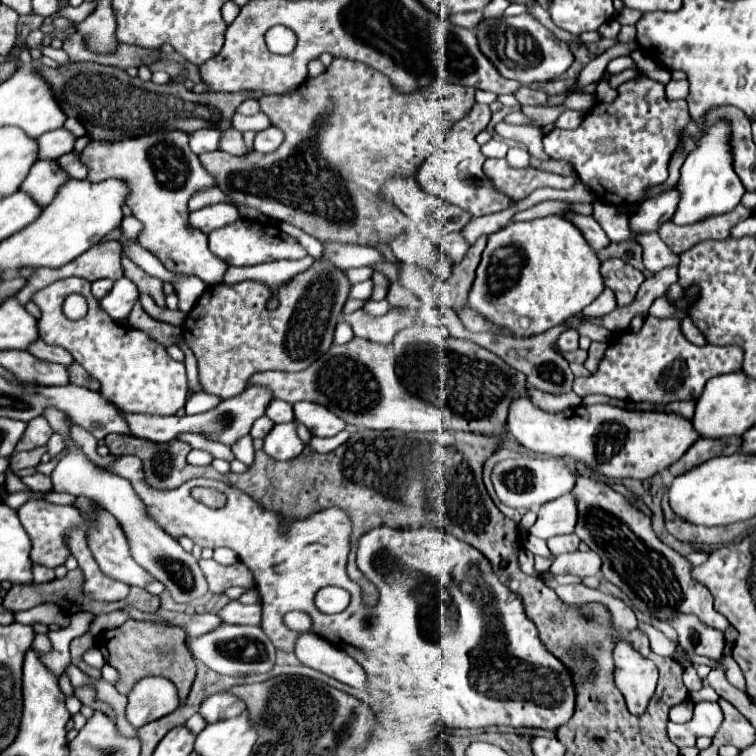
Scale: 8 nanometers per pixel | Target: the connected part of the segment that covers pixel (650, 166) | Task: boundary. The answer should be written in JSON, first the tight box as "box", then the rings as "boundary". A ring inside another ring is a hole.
{"box":[543,76,689,206],"boundary":[[[637,76],[619,86],[615,102],[597,102],[579,128],[553,128],[543,136],[543,150],[551,160],[569,162],[579,180],[593,192],[595,200],[623,206],[641,204],[649,188],[667,180],[667,162],[677,150],[681,134],[689,124],[685,100],[667,100],[661,82],[649,76]]]}

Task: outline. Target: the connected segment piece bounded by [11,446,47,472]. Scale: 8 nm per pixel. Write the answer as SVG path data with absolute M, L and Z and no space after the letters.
M47 446L43 448L35 448L31 452L15 452L11 456L11 470L17 472L17 470L23 470L23 468L31 468L31 466L37 466L41 456L47 452Z

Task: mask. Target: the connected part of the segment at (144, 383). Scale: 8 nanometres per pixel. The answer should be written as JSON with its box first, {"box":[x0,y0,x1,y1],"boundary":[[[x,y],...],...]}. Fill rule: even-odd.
{"box":[33,278,187,416],"boundary":[[[67,278],[53,282],[33,296],[33,302],[41,308],[39,338],[43,338],[47,344],[65,348],[75,362],[79,362],[95,380],[99,380],[99,394],[117,408],[157,416],[169,416],[181,410],[187,400],[185,364],[173,360],[165,346],[153,340],[147,332],[131,328],[129,324],[119,326],[113,318],[107,318],[107,314],[99,310],[99,302],[91,296],[89,286],[91,284],[83,278]],[[75,292],[83,292],[89,304],[89,310],[81,320],[69,320],[63,314],[63,300]]]}

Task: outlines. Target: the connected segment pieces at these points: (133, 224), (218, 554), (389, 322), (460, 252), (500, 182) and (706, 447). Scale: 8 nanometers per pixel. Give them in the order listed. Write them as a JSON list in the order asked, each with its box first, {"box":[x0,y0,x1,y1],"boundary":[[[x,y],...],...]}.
[{"box":[121,216,143,240],"boundary":[[[127,216],[127,218],[123,218],[121,228],[123,228],[125,238],[129,238],[129,240],[137,240],[139,234],[141,234],[141,230],[143,230],[143,224],[141,224],[135,216]]]},{"box":[215,548,239,566],"boundary":[[[219,548],[219,550],[215,550],[215,560],[217,560],[219,564],[225,564],[225,566],[239,562],[237,554],[235,554],[233,550],[227,550],[227,548]]]},{"box":[343,308,415,344],"boundary":[[[361,308],[351,314],[345,314],[343,320],[353,328],[355,336],[361,336],[361,338],[367,338],[367,340],[379,342],[379,344],[391,344],[393,336],[399,330],[415,324],[415,316],[401,312],[399,308],[389,308],[389,312],[383,316],[369,316]]]},{"box":[443,232,469,262],"boundary":[[[453,232],[453,234],[443,236],[443,248],[449,252],[449,256],[455,262],[461,262],[463,256],[465,256],[465,252],[469,250],[469,244],[465,242],[465,238],[463,238],[461,232]]]},{"box":[483,160,577,202],"boundary":[[[487,160],[483,166],[485,178],[493,184],[493,188],[501,194],[505,194],[511,202],[527,198],[533,190],[543,188],[543,186],[553,186],[553,188],[573,188],[577,182],[577,176],[559,176],[559,174],[549,174],[541,172],[535,168],[511,168],[507,160]]]},{"box":[669,436,743,476],"boundary":[[[729,436],[729,438],[699,438],[675,464],[671,464],[669,472],[673,476],[685,474],[687,470],[703,464],[705,460],[711,460],[715,456],[731,456],[741,450],[743,438],[741,436]]]}]

